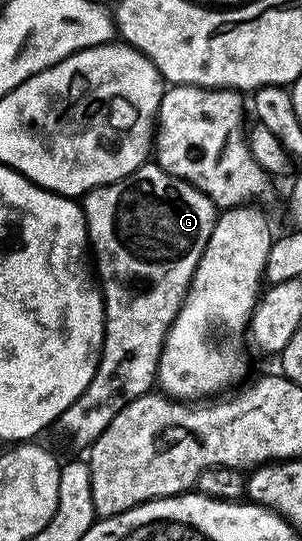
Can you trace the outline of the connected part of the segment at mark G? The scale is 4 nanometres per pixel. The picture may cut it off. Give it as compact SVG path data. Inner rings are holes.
M157 162L141 164L132 174L93 188L81 197L80 203L82 213L86 215L88 248L102 289L100 310L106 316L106 329L92 382L88 382L84 394L80 394L80 398L76 398L76 402L72 402L72 406L58 417L56 424L70 435L76 447L86 450L96 442L96 438L100 438L100 434L104 434L104 430L108 430L108 422L112 422L128 402L145 396L155 387L162 343L190 288L196 266L204 254L204 246L208 246L208 238L212 238L216 209L208 194L168 174Z

